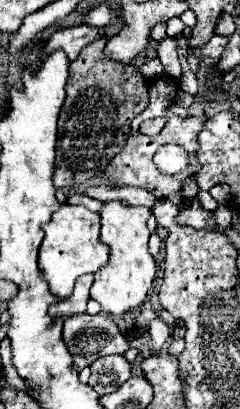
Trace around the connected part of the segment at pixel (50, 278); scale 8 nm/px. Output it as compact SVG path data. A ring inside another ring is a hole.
M60 204L52 220L44 224L44 240L40 244L38 268L42 278L48 282L50 292L58 298L68 298L72 294L76 278L82 274L94 274L108 262L110 248L100 240L100 214L90 212L84 206Z

